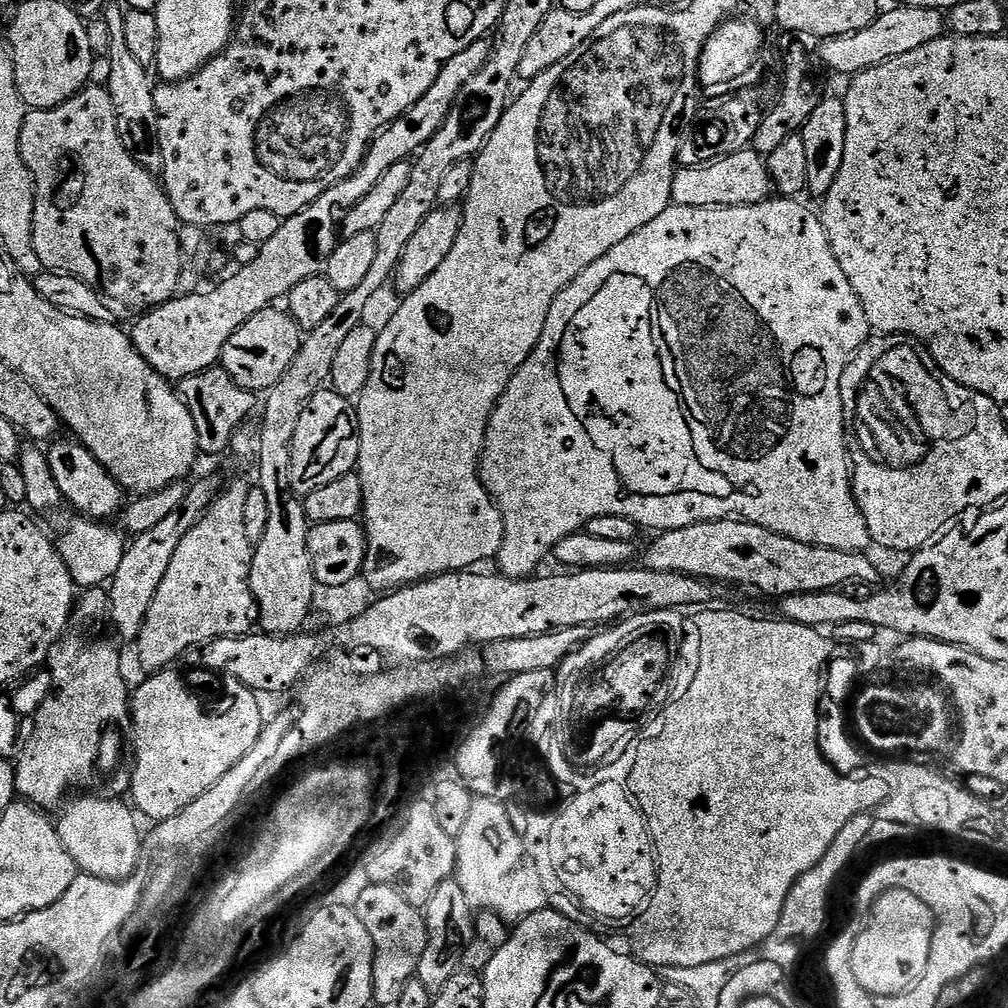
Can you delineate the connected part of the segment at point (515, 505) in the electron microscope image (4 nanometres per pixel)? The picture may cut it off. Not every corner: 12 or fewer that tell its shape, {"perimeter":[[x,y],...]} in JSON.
{"perimeter":[[796,198],[672,204],[488,423],[499,571],[603,516],[872,544]]}

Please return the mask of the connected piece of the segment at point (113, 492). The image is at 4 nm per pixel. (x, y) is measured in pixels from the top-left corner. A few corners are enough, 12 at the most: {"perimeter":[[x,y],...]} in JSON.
{"perimeter":[[72,438],[46,452],[67,507],[111,521],[124,489]]}

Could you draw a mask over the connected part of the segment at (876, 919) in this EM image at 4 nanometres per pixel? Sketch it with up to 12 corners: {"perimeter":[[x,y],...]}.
{"perimeter":[[890,888],[856,937],[854,975],[872,996],[911,992],[936,922]]}

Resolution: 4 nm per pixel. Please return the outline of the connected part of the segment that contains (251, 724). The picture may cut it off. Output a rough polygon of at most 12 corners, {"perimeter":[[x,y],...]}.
{"perimeter":[[172,671],[131,697],[131,803],[202,798],[260,741],[261,697],[223,677],[211,712]]}

